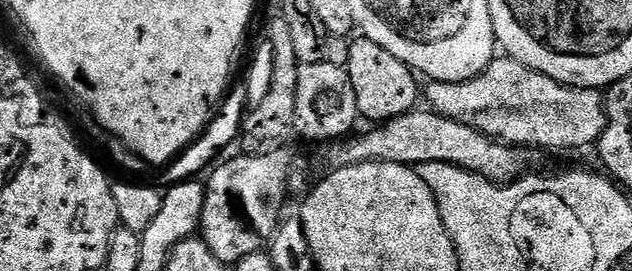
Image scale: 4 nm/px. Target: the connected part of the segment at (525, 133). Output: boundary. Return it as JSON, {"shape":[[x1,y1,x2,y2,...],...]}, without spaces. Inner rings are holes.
{"shape":[[509,56,495,57,494,61,488,64,488,68,484,68,484,72,480,72,480,76,476,76,467,82,430,82,427,87,427,90,426,87,424,90,424,98,425,101,426,98,430,101,428,106,433,113,456,120,460,124,468,124,472,128,484,132,489,138,500,142,507,142,510,146,521,146,523,148,535,148,534,146,539,146,542,150,578,150,581,146,593,147,606,127,606,103,599,91,580,90,576,86,565,86,548,76,544,76,540,72,536,72,532,68,528,68,524,64,520,64,515,58]]}

